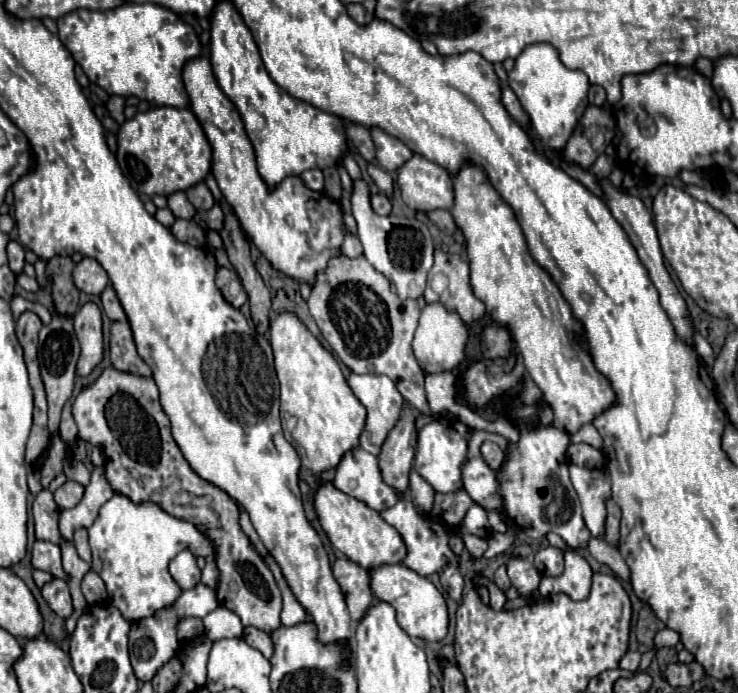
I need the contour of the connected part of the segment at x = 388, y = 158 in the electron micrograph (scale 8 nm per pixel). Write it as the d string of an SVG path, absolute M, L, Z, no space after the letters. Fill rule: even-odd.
M372 128L372 140L376 144L376 162L380 168L392 172L398 170L406 160L410 160L414 156L414 152L400 142L398 138L382 132L380 128Z

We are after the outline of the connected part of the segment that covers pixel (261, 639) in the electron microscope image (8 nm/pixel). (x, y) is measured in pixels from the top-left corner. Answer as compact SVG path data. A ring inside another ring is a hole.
M246 626L246 628L244 628L244 640L246 640L252 648L260 650L266 658L270 658L272 652L274 652L270 634L266 634L266 632L262 632L262 630L254 628L254 626Z

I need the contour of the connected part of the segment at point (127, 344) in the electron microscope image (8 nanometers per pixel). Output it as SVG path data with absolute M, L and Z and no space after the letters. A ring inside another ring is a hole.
M114 322L110 330L110 358L116 370L130 372L138 376L152 376L152 370L144 364L144 360L138 356L132 330L128 322Z

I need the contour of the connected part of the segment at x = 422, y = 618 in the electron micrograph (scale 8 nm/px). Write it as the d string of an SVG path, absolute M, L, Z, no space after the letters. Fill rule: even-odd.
M390 564L372 570L370 588L378 600L384 600L394 606L396 620L400 628L408 632L408 636L422 638L428 642L440 642L448 634L446 600L428 578L420 578L414 570L406 568L404 564Z

